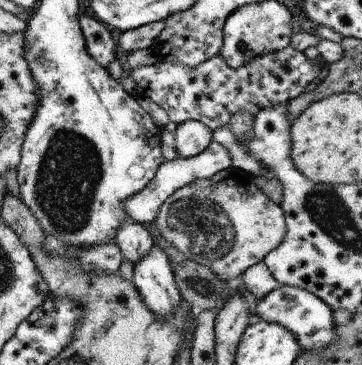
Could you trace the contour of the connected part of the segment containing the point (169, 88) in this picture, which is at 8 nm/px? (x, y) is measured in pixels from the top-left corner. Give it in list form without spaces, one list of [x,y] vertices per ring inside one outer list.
[[[294,48],[256,56],[251,63],[232,68],[219,54],[199,67],[168,61],[130,69],[130,76],[137,84],[138,96],[150,97],[168,113],[170,121],[179,125],[187,120],[202,122],[212,132],[226,128],[239,112],[256,116],[264,108],[289,103],[299,97],[312,80],[318,80],[316,61],[308,59]]]

